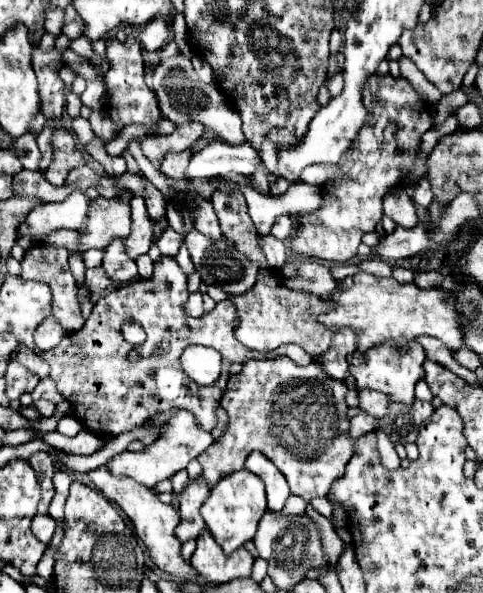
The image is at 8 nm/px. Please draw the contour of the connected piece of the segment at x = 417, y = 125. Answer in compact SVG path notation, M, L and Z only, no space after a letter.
M375 74L361 89L363 104L369 111L367 120L349 152L343 154L343 160L339 160L343 180L323 188L323 208L319 212L301 216L301 226L291 240L295 256L313 256L331 262L349 262L355 258L361 236L375 230L375 224L383 218L383 194L409 176L421 136L433 124L429 106L413 92L411 86L407 86L403 78L393 80L387 76L383 88L382 78Z

